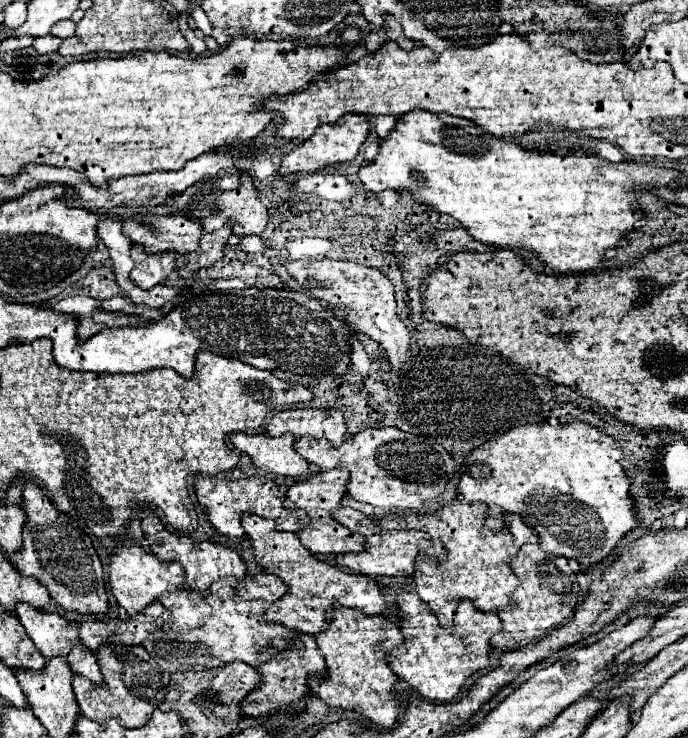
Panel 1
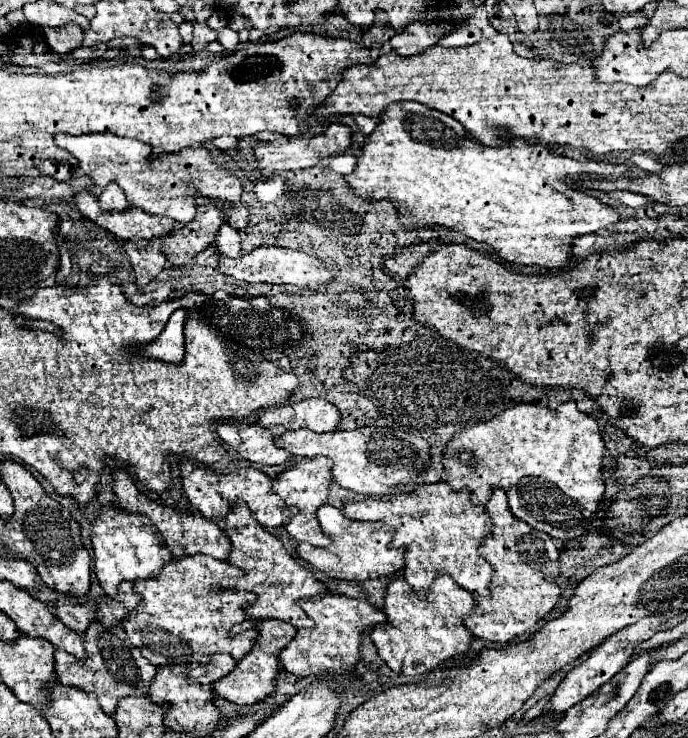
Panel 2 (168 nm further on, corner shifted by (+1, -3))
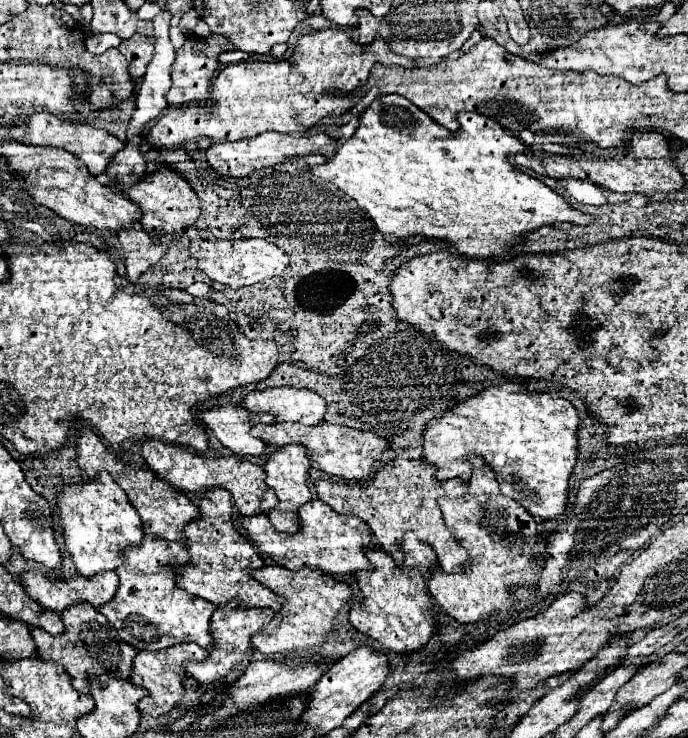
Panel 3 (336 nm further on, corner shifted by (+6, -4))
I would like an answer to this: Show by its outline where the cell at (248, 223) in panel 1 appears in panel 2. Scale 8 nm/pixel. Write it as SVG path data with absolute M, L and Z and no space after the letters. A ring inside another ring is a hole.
M93 133L93 135L55 135L57 147L69 151L77 161L85 175L91 177L93 185L103 189L111 181L117 181L125 191L129 205L141 207L149 215L171 217L179 223L189 223L195 215L195 195L187 195L185 191L201 193L207 199L217 199L221 203L229 203L227 221L235 229L243 229L247 225L249 211L241 205L241 181L225 167L215 167L209 159L209 151L205 149L185 149L179 155L161 155L151 159L151 147L127 137L117 137L109 133Z

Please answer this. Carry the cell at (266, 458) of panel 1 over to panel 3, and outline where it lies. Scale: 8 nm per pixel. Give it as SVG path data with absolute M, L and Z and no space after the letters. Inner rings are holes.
M220 406L204 410L200 418L216 434L216 438L234 454L240 456L266 454L266 444L260 438L250 436L250 428L256 424L274 424L274 416L252 414L242 406Z

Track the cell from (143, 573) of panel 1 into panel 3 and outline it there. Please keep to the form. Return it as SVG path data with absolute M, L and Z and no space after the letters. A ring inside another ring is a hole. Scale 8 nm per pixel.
M100 472L98 480L64 488L58 496L58 512L66 550L84 578L92 578L100 570L116 570L126 562L124 550L142 544L144 530L140 516L122 488L118 488L106 472Z

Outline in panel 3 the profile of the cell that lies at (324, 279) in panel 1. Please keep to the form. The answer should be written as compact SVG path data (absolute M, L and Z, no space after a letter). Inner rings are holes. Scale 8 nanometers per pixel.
M202 230L196 238L190 240L192 256L198 260L198 268L206 272L212 280L226 284L230 288L242 288L256 282L262 282L266 278L282 274L290 266L290 256L278 248L276 244L268 240L254 240L250 238L246 244L246 238L240 240L218 240L210 232Z

